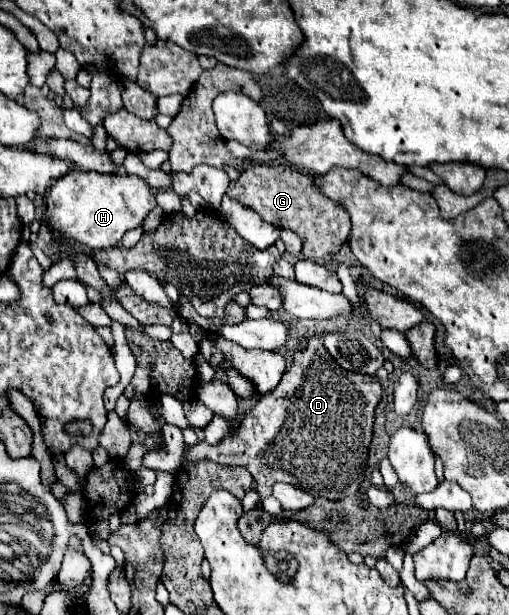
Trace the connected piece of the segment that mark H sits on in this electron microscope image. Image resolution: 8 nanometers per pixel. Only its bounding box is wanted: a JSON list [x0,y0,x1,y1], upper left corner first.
[46,170,156,250]

